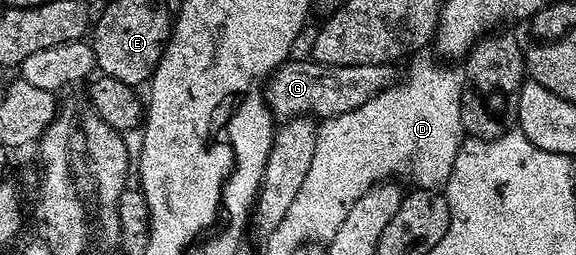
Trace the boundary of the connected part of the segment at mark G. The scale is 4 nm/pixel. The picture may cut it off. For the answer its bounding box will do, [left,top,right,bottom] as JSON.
[264,59,396,123]

